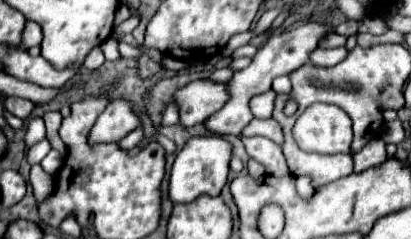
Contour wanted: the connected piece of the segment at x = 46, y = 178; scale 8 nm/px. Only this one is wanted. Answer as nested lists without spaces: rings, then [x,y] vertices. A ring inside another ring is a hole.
[[[40,164],[31,166],[29,181],[33,188],[35,199],[41,203],[52,193],[51,175],[46,173]]]

